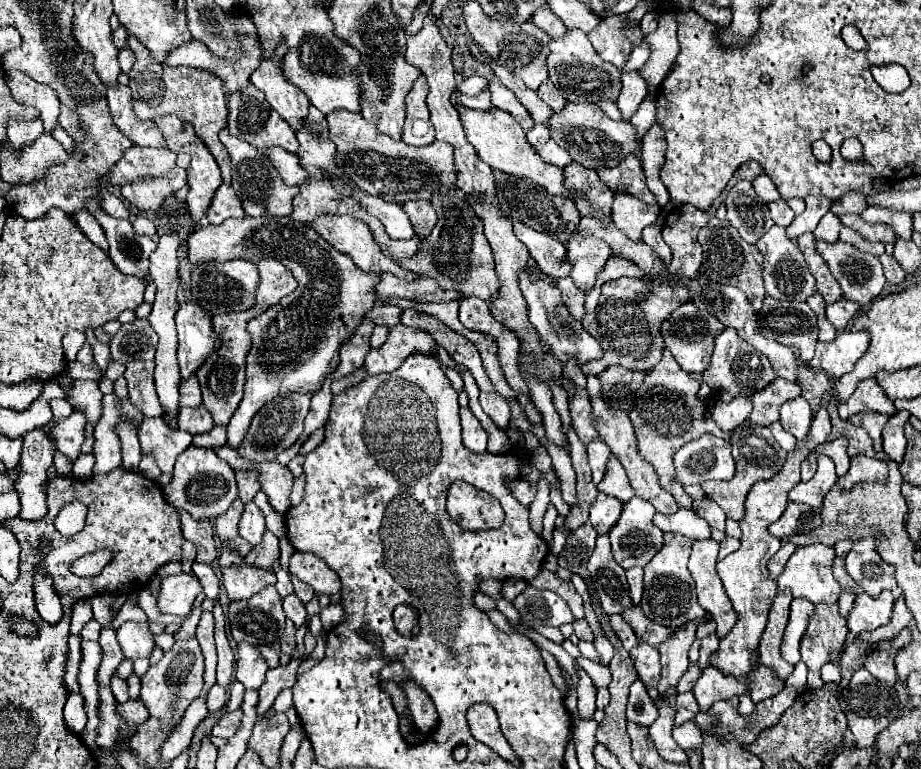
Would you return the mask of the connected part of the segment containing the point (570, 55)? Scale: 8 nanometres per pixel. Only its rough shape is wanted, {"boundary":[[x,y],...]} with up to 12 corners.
{"boundary":[[580,30],[550,40],[550,80],[568,102],[616,102],[620,70]]}

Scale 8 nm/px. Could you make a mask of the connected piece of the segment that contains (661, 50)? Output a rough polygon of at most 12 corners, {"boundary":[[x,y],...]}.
{"boundary":[[659,15],[646,36],[652,48],[640,74],[650,94],[660,88],[680,52],[676,15]]}

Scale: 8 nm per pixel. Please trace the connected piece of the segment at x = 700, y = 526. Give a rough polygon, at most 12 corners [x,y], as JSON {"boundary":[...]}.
{"boundary":[[694,508],[676,514],[656,514],[662,532],[692,540],[710,538],[710,526]]}

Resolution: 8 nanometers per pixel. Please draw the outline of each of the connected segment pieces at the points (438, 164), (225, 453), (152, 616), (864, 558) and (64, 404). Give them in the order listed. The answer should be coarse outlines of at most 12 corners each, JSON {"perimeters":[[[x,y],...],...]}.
{"perimeters":[[[328,114],[340,168],[386,202],[458,188],[454,146],[410,146]],[[228,444],[216,448],[222,460],[226,460],[234,470],[252,468],[250,462],[238,456]],[[149,590],[139,594],[139,606],[150,623],[182,623],[185,617],[162,614]],[[858,540],[844,560],[860,590],[878,596],[898,586],[894,566]],[[50,400],[54,418],[66,418],[72,414],[68,400]]]}

